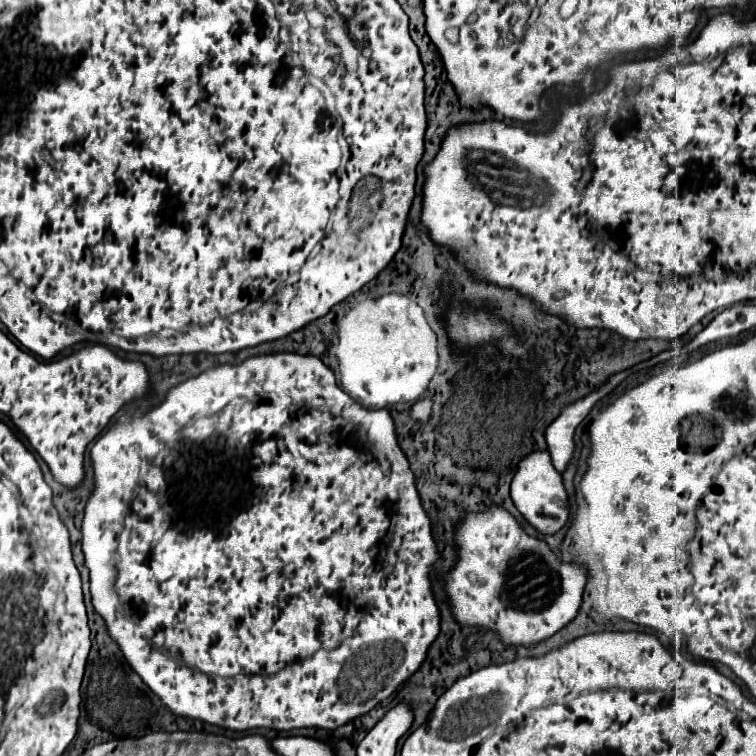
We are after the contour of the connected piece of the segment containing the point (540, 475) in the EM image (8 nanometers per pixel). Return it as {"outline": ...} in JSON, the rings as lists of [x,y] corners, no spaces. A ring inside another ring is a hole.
{"outline":[[[534,451],[530,453],[528,457],[524,457],[520,463],[518,463],[518,471],[516,471],[516,477],[512,479],[512,501],[516,505],[516,509],[522,513],[522,517],[542,535],[554,535],[558,533],[568,521],[570,521],[570,501],[568,501],[568,493],[564,489],[564,483],[562,483],[562,475],[554,469],[552,461],[550,461],[550,455],[548,451]]]}

